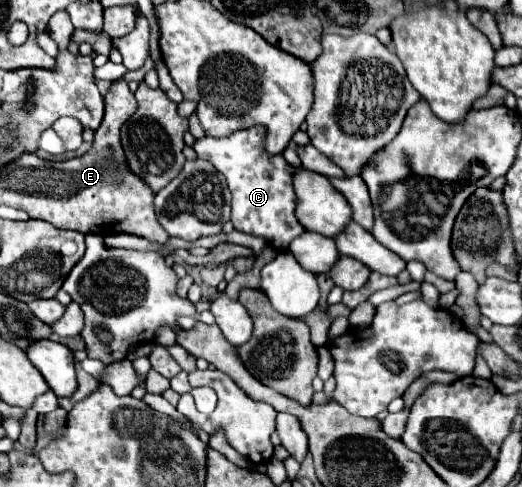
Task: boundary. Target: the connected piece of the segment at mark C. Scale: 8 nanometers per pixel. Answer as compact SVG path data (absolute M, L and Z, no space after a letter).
M247 128L233 132L225 138L203 136L193 142L193 150L199 158L209 160L229 184L233 194L231 200L231 222L235 230L255 234L265 238L275 250L287 250L291 238L303 234L303 226L295 218L295 192L293 192L293 172L283 160L283 156L271 156L263 150L265 130L263 128Z

